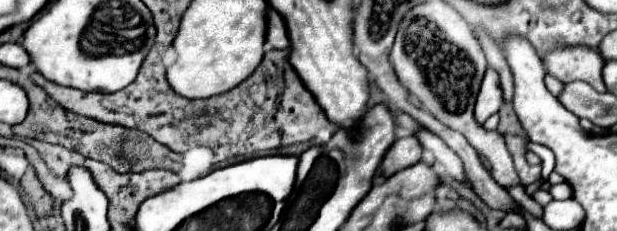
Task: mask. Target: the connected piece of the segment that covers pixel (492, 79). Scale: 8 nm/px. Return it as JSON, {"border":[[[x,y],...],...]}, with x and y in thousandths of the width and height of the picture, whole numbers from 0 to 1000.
{"border":[[[791,290],[788,325],[781,342],[781,377],[775,403],[775,437],[771,437],[771,515],[778,532],[784,532],[797,489],[804,489],[814,455],[814,377],[810,377],[810,333],[807,316]]]}

